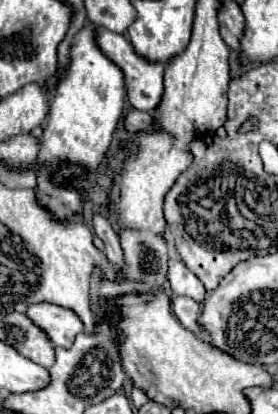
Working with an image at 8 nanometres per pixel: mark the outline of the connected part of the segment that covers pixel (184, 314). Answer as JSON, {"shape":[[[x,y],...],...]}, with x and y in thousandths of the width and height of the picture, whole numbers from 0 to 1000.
{"shape":[[[615,717],[615,737],[622,737],[622,756],[637,761],[637,771],[651,775],[651,785],[694,804],[716,804],[730,814],[752,809],[752,800],[737,790],[723,790],[709,780],[716,761],[723,761],[723,737],[701,732],[694,722],[673,717]]]}

